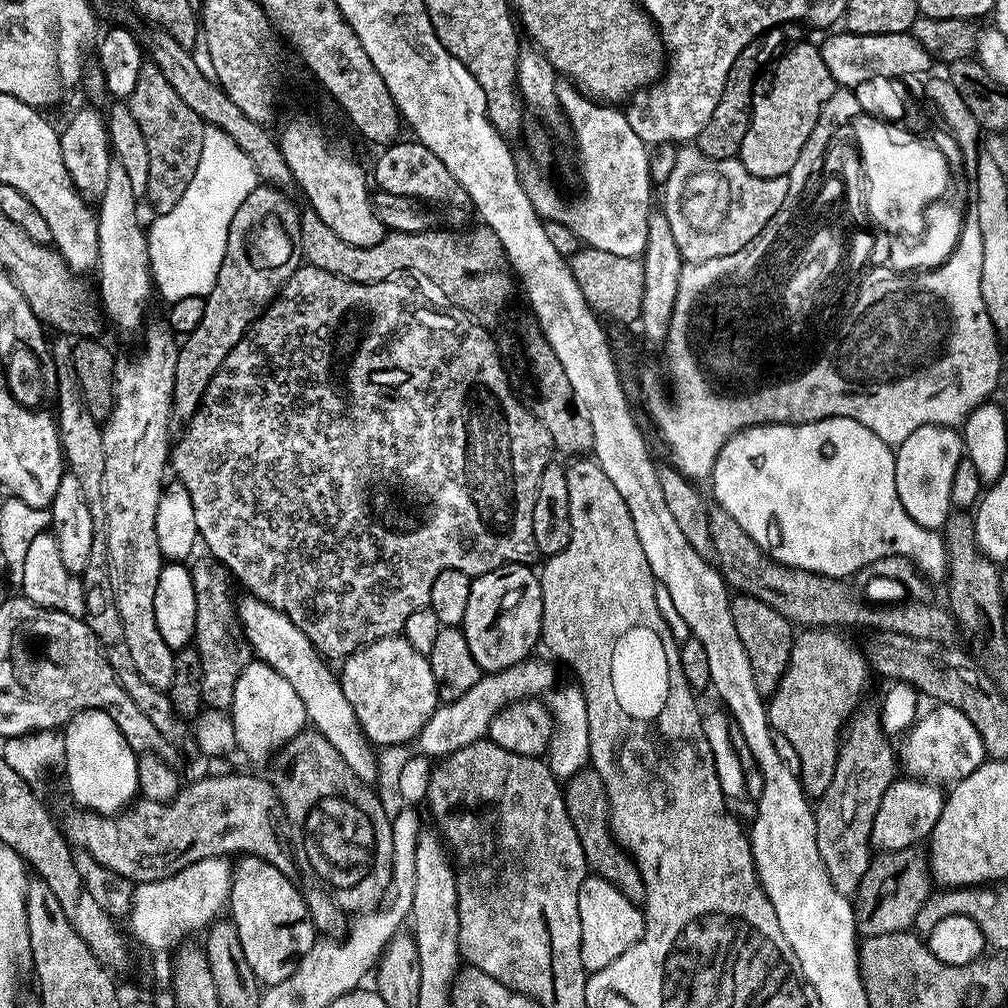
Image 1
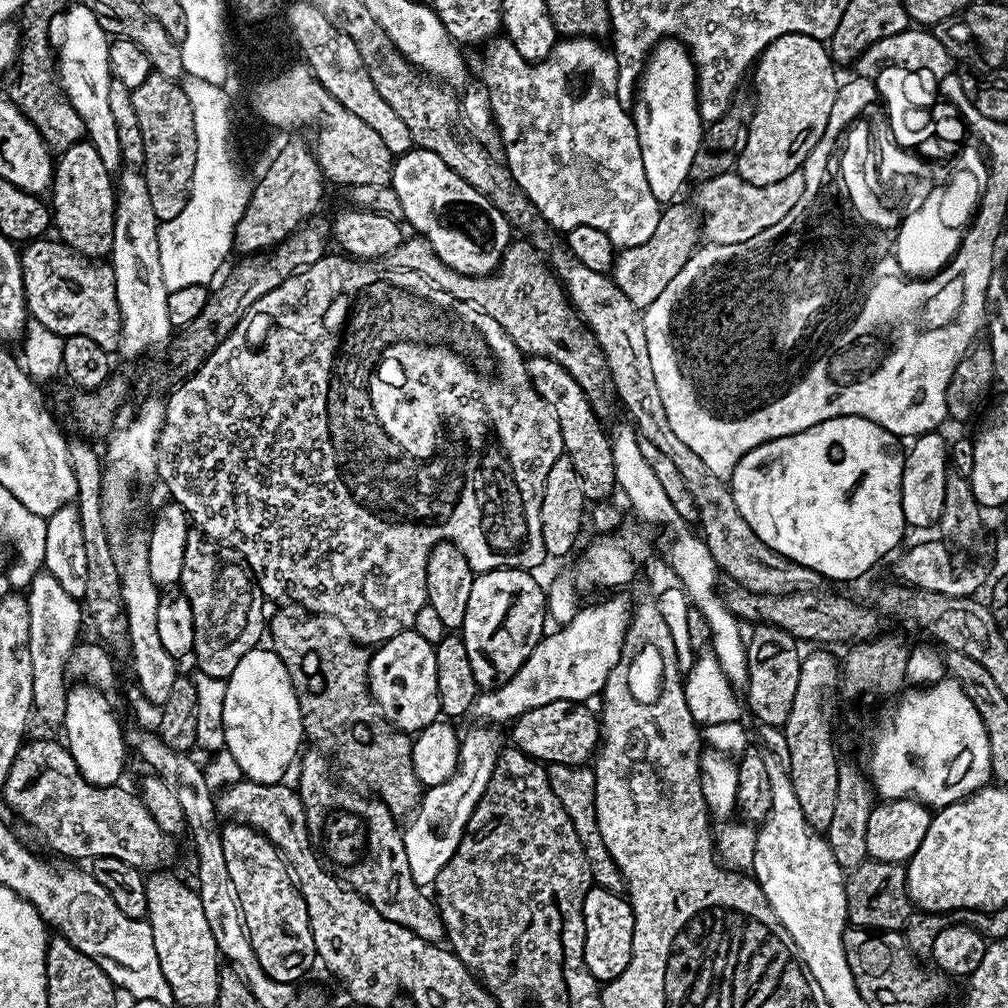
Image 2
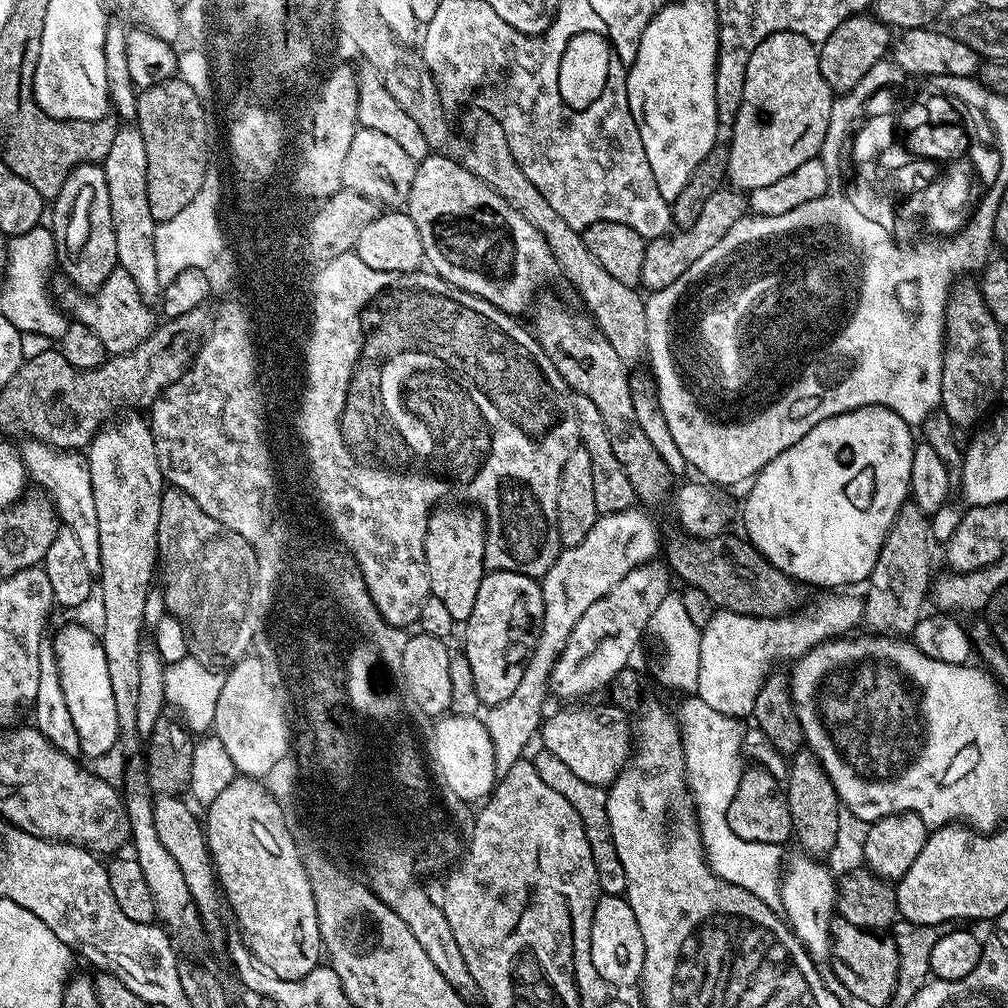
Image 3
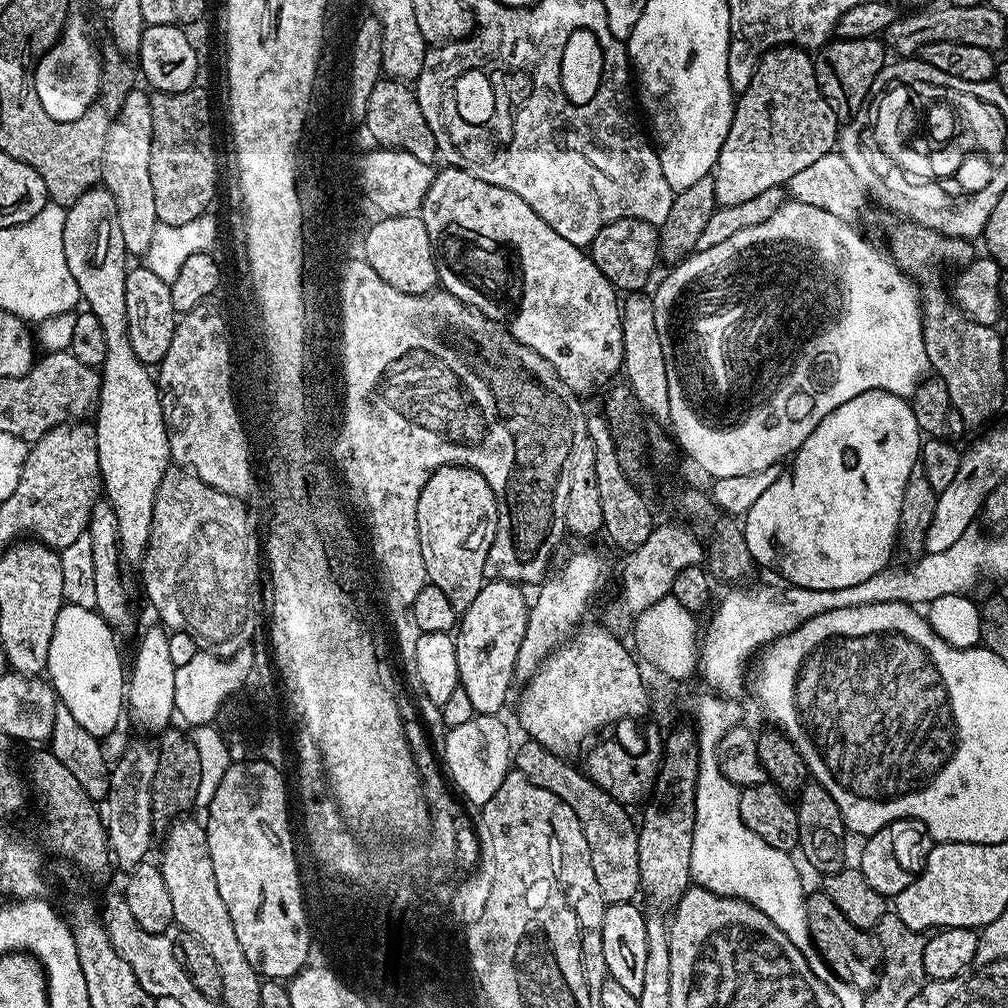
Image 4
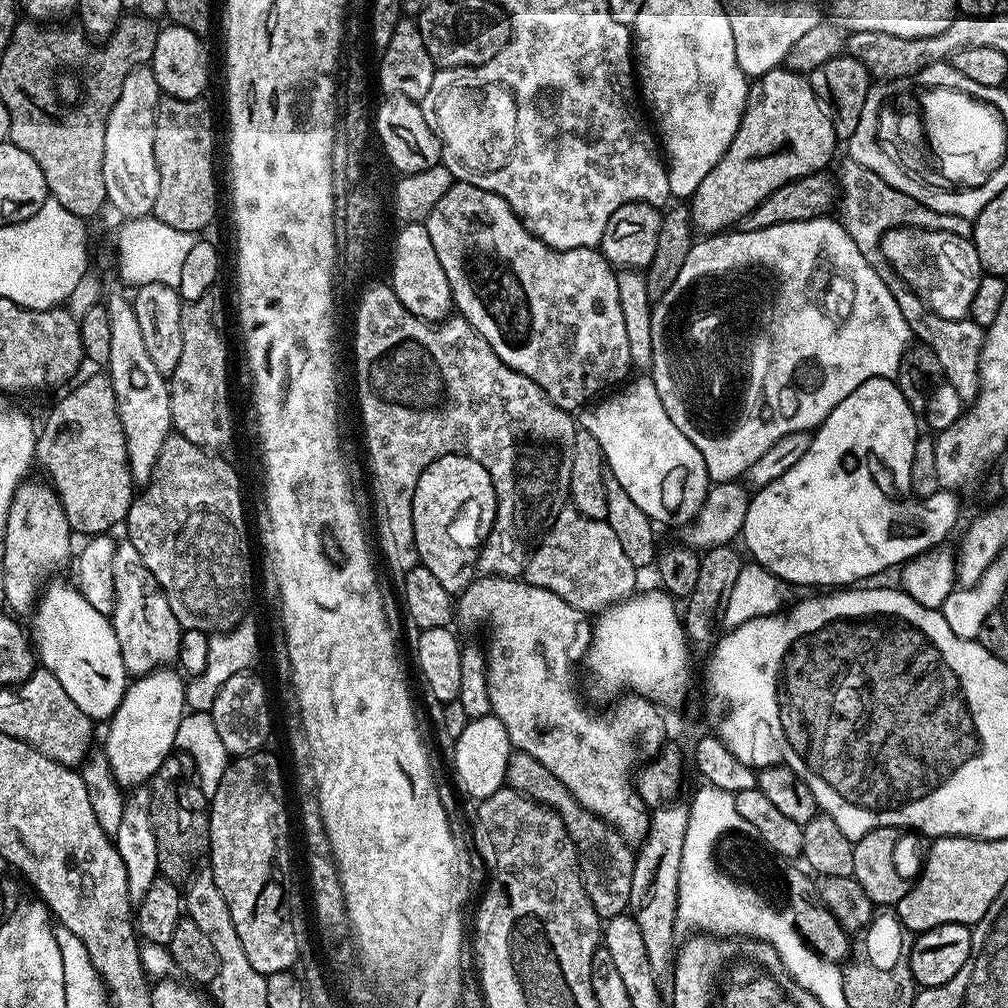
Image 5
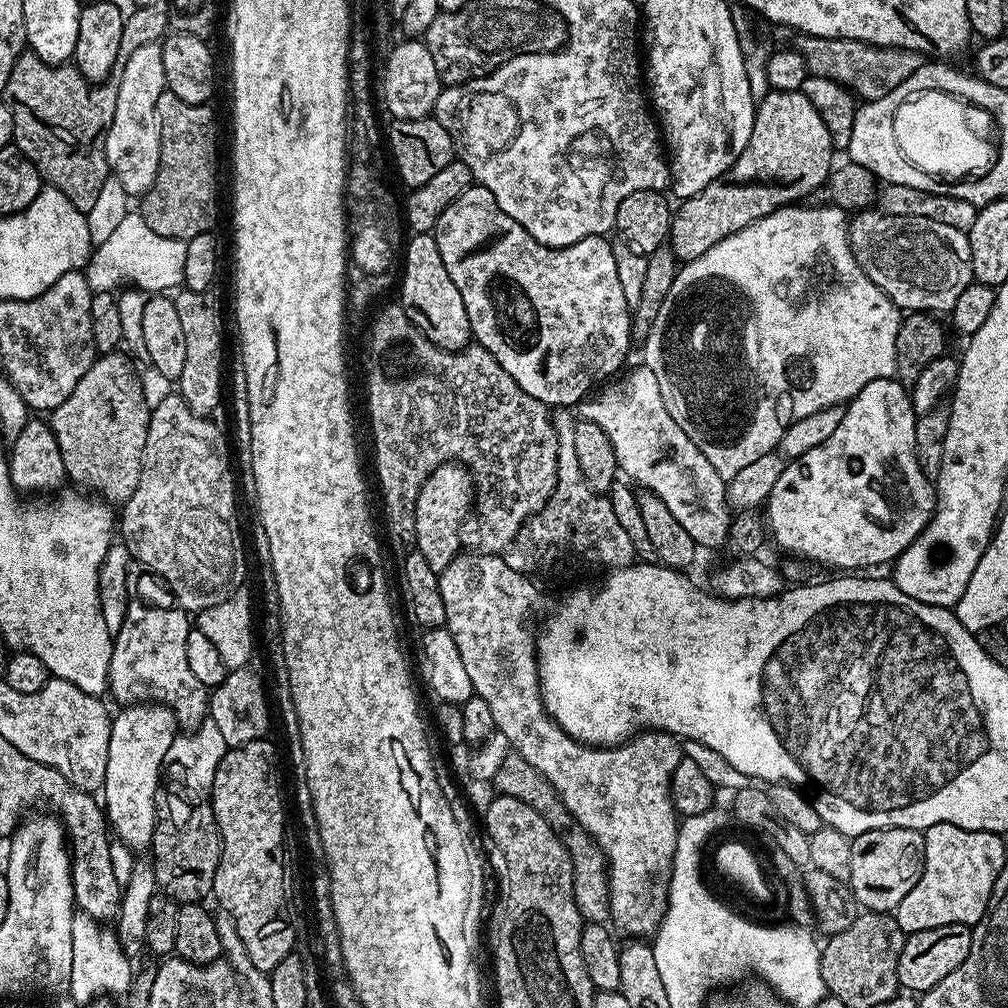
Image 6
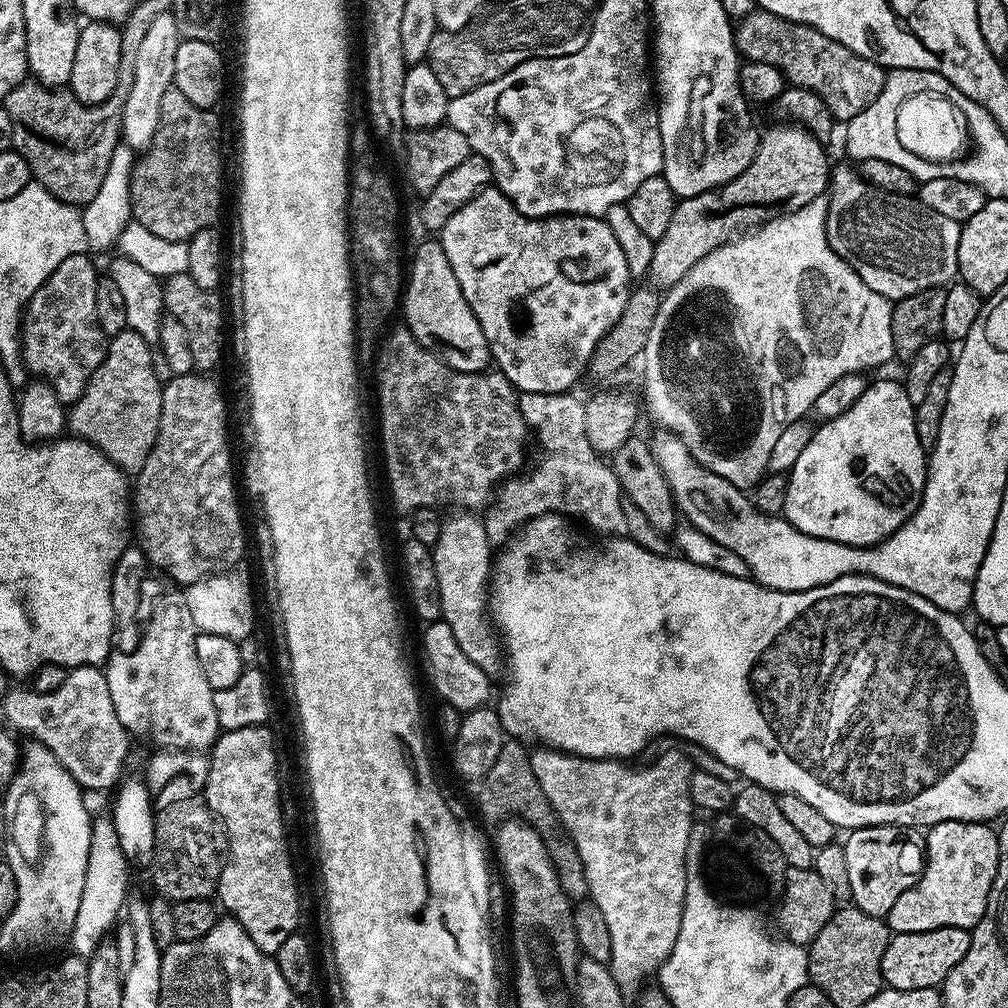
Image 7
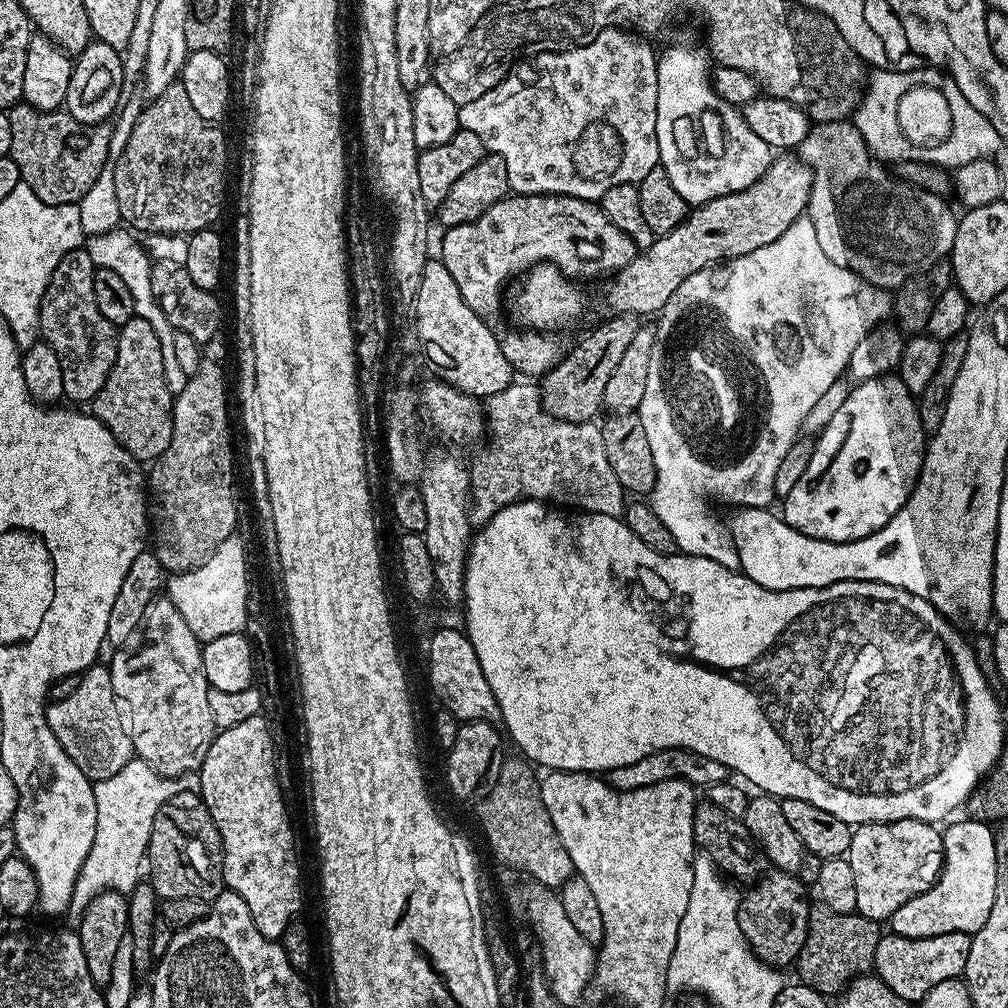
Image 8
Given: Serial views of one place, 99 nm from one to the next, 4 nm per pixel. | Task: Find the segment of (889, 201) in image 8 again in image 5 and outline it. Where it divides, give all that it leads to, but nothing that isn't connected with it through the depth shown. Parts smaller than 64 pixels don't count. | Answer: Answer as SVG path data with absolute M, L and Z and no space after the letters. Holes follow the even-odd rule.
M895 228L884 233L878 252L883 263L896 271L934 315L961 322L969 319L970 304L982 275L978 250L969 237L925 228Z

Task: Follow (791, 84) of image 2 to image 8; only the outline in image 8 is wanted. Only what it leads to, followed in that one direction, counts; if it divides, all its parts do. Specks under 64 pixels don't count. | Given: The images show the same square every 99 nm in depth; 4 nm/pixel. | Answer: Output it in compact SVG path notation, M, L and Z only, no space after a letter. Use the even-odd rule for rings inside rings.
M799 155L777 156L780 157L769 163L766 174L758 178L754 186L693 207L678 227L667 236L655 237L652 245L636 254L640 256L634 257L628 265L625 263L608 288L616 307L613 309L620 314L659 313L670 294L674 294L690 274L735 256L750 254L786 234L794 221L805 215L812 189L812 170Z

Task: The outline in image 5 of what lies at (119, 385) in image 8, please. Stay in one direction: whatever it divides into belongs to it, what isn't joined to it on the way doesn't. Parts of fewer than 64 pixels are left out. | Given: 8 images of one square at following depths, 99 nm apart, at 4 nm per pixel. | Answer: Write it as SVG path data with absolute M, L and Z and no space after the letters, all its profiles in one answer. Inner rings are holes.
M100 374L100 376L92 376L85 384L80 384L73 390L72 396L66 396L58 401L52 408L52 413L44 420L44 428L39 429L39 445L38 445L38 460L39 463L44 463L46 471L52 475L50 479L51 487L55 488L56 495L60 498L60 504L64 507L64 513L68 519L68 526L72 529L73 533L80 534L80 532L88 532L84 534L104 534L112 528L115 524L123 525L128 519L128 511L134 499L134 481L132 478L132 471L128 465L128 451L125 448L124 432L120 429L120 419L116 416L116 399L112 390L112 382L108 379L107 375Z

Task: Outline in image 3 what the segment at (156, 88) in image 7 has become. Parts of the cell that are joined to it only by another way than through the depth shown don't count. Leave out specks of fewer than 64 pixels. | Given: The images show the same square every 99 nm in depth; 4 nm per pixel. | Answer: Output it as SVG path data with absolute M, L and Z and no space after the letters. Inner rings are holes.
M124 126L119 129L102 167L110 194L114 242L118 246L117 265L138 282L138 290L145 298L159 297L162 285L158 278L158 258L154 258L154 230L158 222L150 214L150 198L146 198L146 142L142 142L139 128Z

